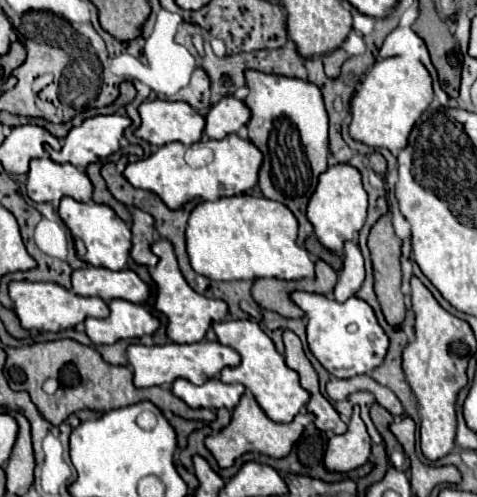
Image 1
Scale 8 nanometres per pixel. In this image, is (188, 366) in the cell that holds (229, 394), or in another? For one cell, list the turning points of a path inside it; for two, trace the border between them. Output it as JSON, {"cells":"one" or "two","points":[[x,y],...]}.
{"cells":"two","points":[[170,386],[177,379],[187,379],[187,381],[191,381],[191,383],[194,383],[195,385],[203,385],[205,381],[219,377]]}

